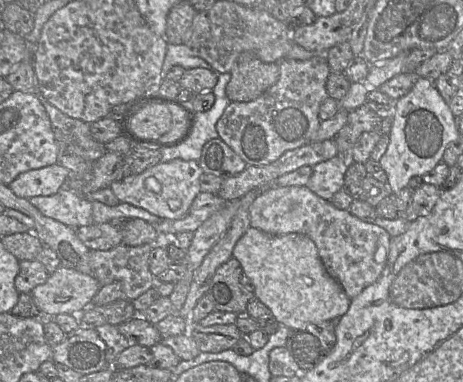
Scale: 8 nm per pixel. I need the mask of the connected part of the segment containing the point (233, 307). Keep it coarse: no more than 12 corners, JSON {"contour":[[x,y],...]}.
{"contour":[[234,257],[217,268],[205,295],[215,310],[245,314],[255,297]]}

